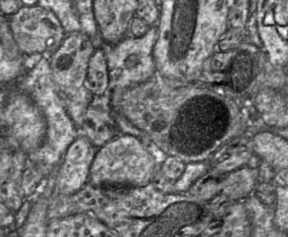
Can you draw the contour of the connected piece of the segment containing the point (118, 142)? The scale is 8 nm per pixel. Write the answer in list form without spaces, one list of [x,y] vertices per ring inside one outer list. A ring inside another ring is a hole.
[[[121,134],[97,148],[90,167],[88,182],[94,186],[104,187],[140,187],[151,182],[158,162],[155,156],[146,150],[140,139]]]

